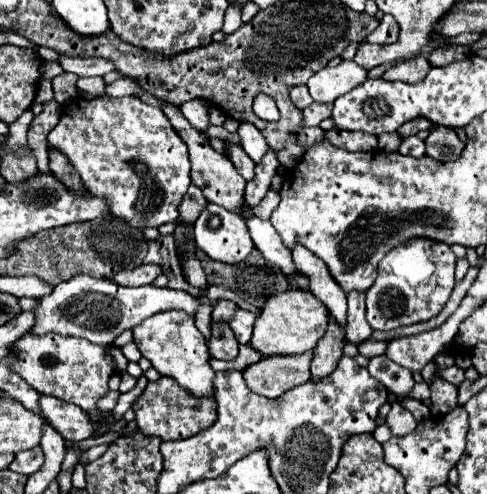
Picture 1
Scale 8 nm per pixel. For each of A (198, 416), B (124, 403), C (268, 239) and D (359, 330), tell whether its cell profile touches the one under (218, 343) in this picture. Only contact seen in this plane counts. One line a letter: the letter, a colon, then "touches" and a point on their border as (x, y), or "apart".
A: apart
B: apart
C: apart
D: apart

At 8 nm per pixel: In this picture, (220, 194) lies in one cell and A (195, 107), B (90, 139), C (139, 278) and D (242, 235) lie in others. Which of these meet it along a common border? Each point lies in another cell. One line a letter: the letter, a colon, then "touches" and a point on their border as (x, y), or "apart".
A: touches (191, 123)
B: touches (181, 140)
C: apart
D: touches (223, 207)

